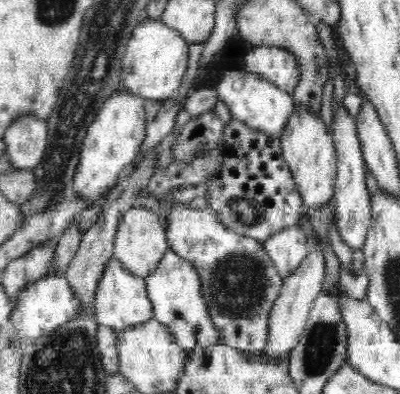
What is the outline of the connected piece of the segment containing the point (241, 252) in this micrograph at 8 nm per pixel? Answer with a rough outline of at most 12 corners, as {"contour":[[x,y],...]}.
{"contour":[[169,212],[221,343],[256,358],[283,276],[214,212]]}

